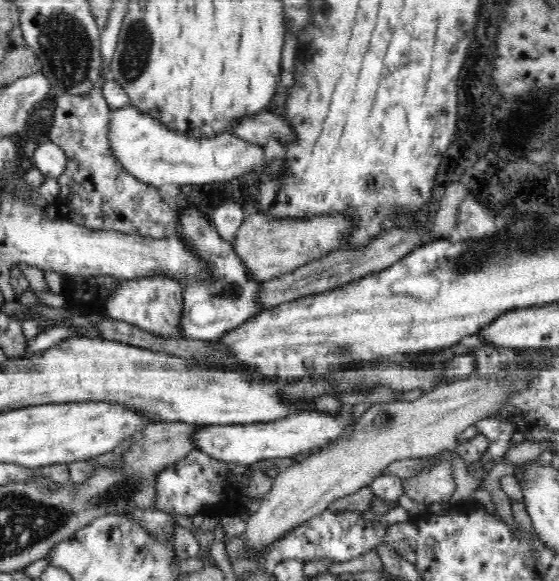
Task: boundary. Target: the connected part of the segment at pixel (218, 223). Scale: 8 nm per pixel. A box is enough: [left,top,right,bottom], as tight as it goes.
[210,199,245,244]

